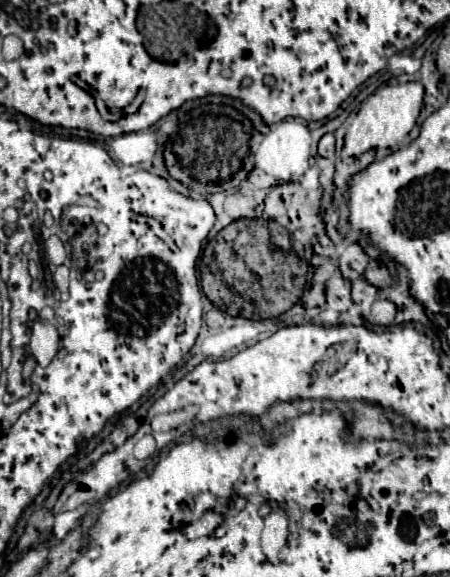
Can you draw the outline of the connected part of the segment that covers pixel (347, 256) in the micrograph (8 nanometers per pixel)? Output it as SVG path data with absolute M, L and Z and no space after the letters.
M350 243L344 251L344 255L340 257L340 263L338 263L340 273L346 281L354 281L354 279L362 277L366 265L368 265L368 257L358 243Z

